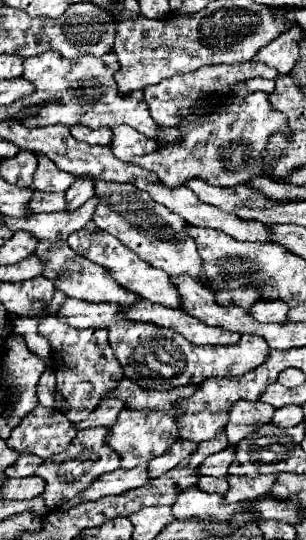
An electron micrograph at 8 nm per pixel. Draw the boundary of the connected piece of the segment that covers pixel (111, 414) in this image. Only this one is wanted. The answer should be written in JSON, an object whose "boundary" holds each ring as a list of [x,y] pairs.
{"boundary":[[[104,398],[100,402],[100,406],[96,406],[96,410],[82,422],[74,424],[76,430],[84,430],[84,428],[94,428],[94,426],[112,426],[116,422],[118,412],[124,408],[124,402],[116,400],[116,398]]]}

